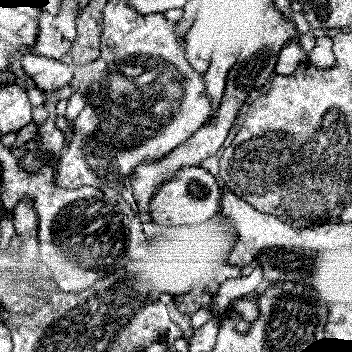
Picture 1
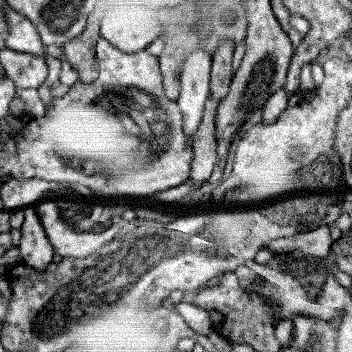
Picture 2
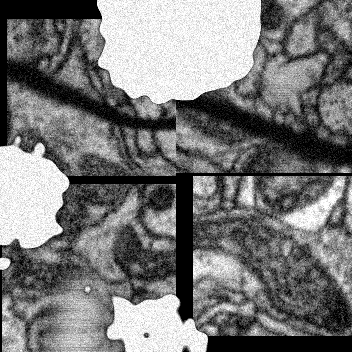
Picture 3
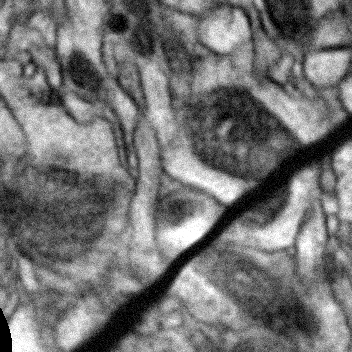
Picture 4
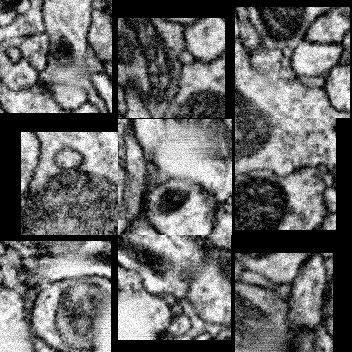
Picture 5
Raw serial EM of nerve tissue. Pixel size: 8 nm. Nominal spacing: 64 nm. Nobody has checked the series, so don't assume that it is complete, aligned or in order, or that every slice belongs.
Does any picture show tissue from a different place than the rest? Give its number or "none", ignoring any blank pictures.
none

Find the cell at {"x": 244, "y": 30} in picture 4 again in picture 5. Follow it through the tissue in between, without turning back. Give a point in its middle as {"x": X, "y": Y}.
{"x": 207, "y": 40}

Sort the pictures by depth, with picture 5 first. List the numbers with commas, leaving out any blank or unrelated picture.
5, 4, 2, 3, 1

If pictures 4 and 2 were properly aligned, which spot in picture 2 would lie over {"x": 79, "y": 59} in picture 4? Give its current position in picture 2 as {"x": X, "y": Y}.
{"x": 268, "y": 58}

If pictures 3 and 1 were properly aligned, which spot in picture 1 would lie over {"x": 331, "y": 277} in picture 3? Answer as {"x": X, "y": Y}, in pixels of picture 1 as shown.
{"x": 48, "y": 325}

